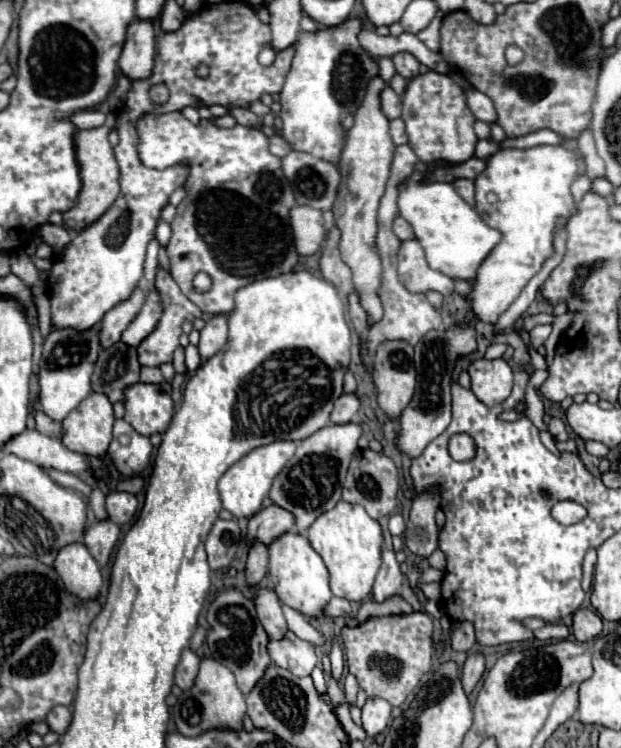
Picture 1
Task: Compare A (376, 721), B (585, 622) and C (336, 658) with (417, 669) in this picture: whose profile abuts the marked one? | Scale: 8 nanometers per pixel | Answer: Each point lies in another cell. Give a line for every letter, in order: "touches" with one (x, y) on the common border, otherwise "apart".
A: touches (383, 699)
B: apart
C: touches (344, 656)

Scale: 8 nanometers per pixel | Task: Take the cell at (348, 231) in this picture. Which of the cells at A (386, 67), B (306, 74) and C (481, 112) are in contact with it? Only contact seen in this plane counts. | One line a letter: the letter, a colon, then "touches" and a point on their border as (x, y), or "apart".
A: touches (382, 80)
B: touches (364, 95)
C: apart

